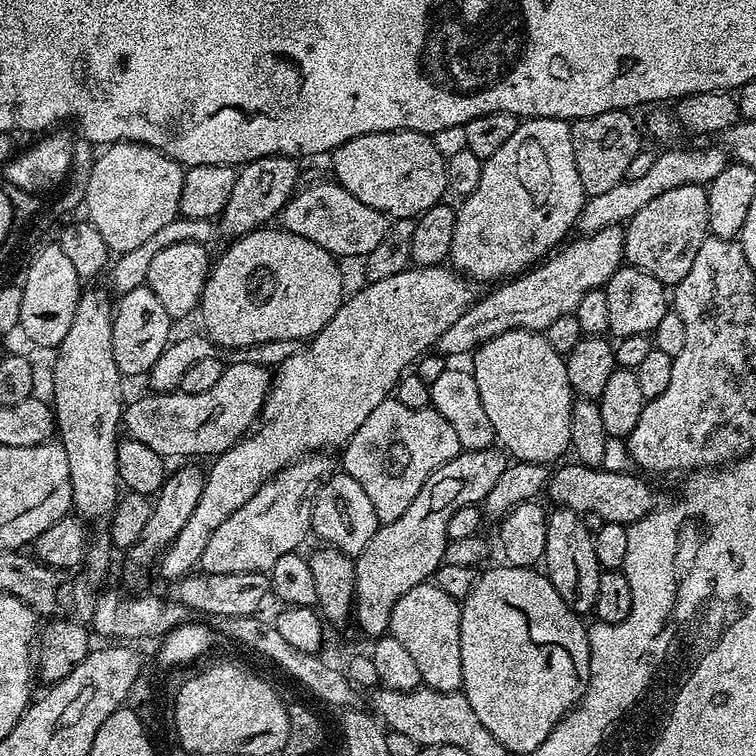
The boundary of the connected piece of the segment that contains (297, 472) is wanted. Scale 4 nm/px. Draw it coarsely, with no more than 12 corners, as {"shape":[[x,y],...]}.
{"shape":[[323,451],[264,481],[206,542],[199,567],[271,573],[312,532]]}

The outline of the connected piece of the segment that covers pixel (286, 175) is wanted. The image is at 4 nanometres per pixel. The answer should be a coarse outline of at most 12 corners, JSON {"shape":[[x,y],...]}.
{"shape":[[267,156],[237,171],[218,217],[228,238],[263,228],[294,195],[300,168]]}

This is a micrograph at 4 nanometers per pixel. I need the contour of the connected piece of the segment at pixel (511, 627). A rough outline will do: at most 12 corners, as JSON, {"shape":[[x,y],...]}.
{"shape":[[536,568],[460,606],[463,694],[531,754],[590,682],[588,628]]}

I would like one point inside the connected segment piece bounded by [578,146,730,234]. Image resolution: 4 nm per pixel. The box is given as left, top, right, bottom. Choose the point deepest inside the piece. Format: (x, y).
(680, 166)

